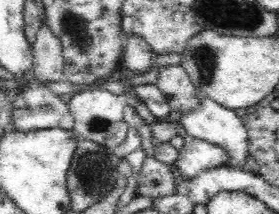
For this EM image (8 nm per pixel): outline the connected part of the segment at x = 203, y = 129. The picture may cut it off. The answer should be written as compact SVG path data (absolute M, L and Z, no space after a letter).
M196 89L196 95L200 99L198 108L181 116L181 124L186 129L186 133L190 137L199 138L210 144L221 146L230 156L230 161L226 165L242 169L249 155L247 129L242 117L238 117L234 110L224 108L224 106L210 100L201 90Z

